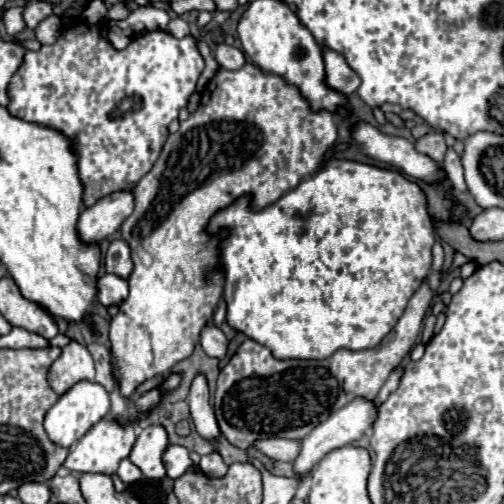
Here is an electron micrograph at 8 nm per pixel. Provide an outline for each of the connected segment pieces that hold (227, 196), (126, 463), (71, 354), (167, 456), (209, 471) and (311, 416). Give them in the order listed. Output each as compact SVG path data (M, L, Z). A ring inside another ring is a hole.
M248 62L244 68L240 70L224 70L220 68L214 78L210 80L210 84L206 86L206 90L202 92L202 102L200 102L200 108L190 114L188 120L180 122L180 128L176 134L170 134L162 146L162 152L156 160L156 164L152 166L152 170L136 184L134 188L134 196L136 196L136 208L134 212L122 222L122 238L128 242L128 246L132 248L132 260L134 260L134 270L128 278L128 284L130 284L130 294L128 298L124 300L124 304L120 306L118 314L112 318L110 322L110 354L112 354L112 376L118 384L118 392L120 396L128 398L142 382L154 378L156 374L164 374L164 372L170 372L170 368L174 364L178 364L180 360L188 358L198 342L198 336L200 336L200 330L204 328L204 324L208 324L212 320L212 314L214 314L214 308L222 296L222 290L224 290L224 270L222 270L222 260L220 260L220 242L226 240L228 232L220 230L220 232L208 232L208 222L212 220L212 216L224 208L228 208L230 204L234 204L238 198L242 196L250 196L250 208L252 210L262 210L274 202L278 202L286 192L294 190L300 180L304 180L306 176L310 176L322 162L326 150L330 146L334 146L336 142L336 122L334 122L334 116L326 110L312 110L310 108L310 102L300 94L298 86L294 84L288 84L286 80L282 80L282 76L274 76L270 72L264 72L260 70L258 66L254 66L252 62Z
M122 460L120 468L118 468L118 476L120 476L120 480L124 484L134 484L134 482L138 482L142 478L142 472L130 460Z
M70 340L50 366L48 382L54 392L64 394L72 384L80 380L94 380L94 362L86 346Z
M168 444L168 448L164 450L164 468L166 468L166 474L176 480L180 478L190 466L192 466L192 460L188 456L188 450L180 444Z
M208 454L208 456L202 456L200 460L200 468L206 476L214 476L214 478L220 478L228 472L228 466L222 462L220 454Z
M424 282L414 292L402 318L380 346L358 352L338 350L324 360L276 360L266 346L246 338L218 376L214 412L222 436L242 450L248 450L260 436L302 440L320 422L344 408L354 398L374 400L390 372L396 370L414 348L430 300L432 292ZM276 376L278 380L274 382ZM266 416L272 418L272 424L268 426L264 426Z

